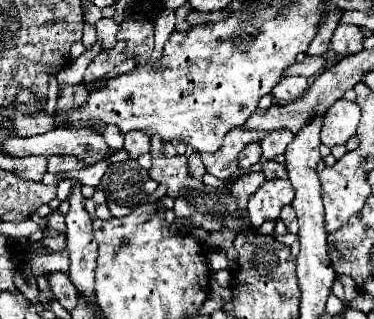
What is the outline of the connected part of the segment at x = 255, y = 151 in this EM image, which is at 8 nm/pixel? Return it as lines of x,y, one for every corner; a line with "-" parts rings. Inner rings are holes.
258,141
246,145
246,149
242,149
242,153
240,153
240,169
248,171
252,165
256,165
260,161
260,153
262,151
260,151
260,143

